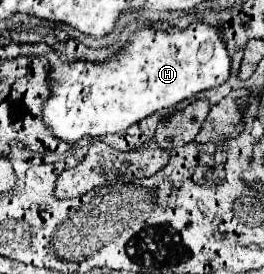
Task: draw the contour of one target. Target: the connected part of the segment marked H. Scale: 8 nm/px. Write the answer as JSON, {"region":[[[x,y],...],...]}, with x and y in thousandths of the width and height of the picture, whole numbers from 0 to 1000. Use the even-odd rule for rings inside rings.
{"region":[[[731,77],[701,106],[640,99],[587,106],[542,99],[489,128],[458,179],[405,230],[284,230],[254,259],[193,259],[193,296],[216,303],[201,347],[186,354],[163,434],[193,485],[239,515],[299,515],[322,500],[375,500],[413,485],[473,478],[481,464],[587,420],[610,398],[640,398],[701,361],[746,354],[754,339],[845,310],[875,281],[875,208],[845,142],[845,91],[799,91],[777,77]]]}

